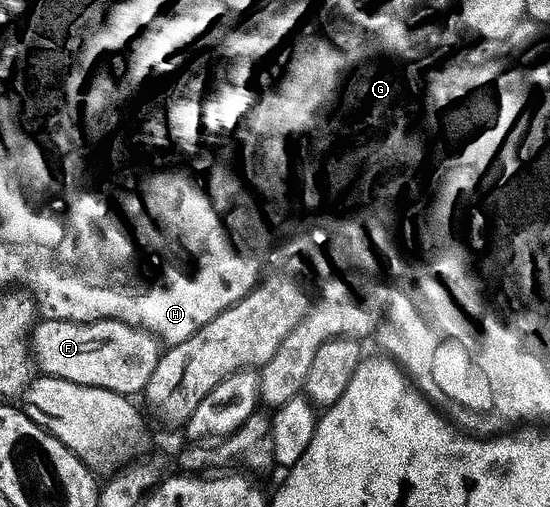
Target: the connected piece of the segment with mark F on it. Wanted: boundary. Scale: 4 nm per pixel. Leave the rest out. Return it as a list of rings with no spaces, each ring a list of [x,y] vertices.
[[[44,319],[33,329],[30,349],[37,370],[45,376],[129,397],[145,392],[164,354],[159,338],[118,320],[78,324]]]

